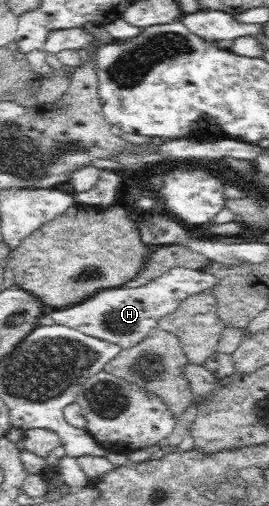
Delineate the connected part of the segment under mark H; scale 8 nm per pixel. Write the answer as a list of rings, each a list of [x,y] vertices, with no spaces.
[[[172,268],[163,276],[138,288],[114,287],[96,294],[70,307],[48,310],[54,323],[71,327],[80,333],[116,344],[120,349],[140,344],[149,334],[160,327],[163,317],[173,313],[183,302],[203,292],[208,292],[218,279],[202,270]]]

